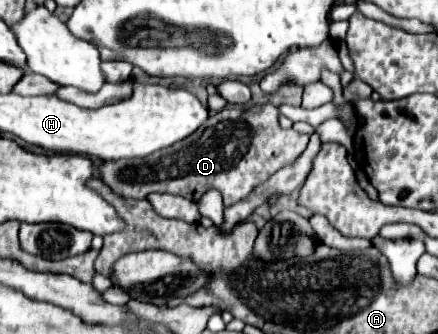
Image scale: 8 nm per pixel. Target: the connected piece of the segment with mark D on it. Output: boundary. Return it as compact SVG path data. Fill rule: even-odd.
M264 104L264 106L252 106L252 108L224 108L216 114L212 114L202 126L200 130L196 130L192 136L184 138L182 142L176 142L152 156L146 158L132 158L132 160L116 160L116 162L104 162L102 164L102 180L120 196L124 198L134 198L134 200L142 200L152 192L170 192L170 194L178 194L184 196L192 202L198 202L208 190L220 190L224 206L234 206L236 202L240 202L242 198L248 198L248 194L264 184L272 174L276 174L282 166L294 162L306 148L310 136L308 134L300 134L294 128L282 128L280 122L280 112L276 106L272 104Z

